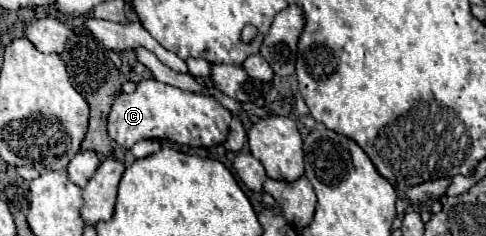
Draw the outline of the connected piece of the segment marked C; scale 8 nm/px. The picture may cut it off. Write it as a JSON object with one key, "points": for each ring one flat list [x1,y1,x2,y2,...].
{"points":[[142,79,130,95,118,95,108,115,108,135,124,149,142,139,166,139,188,147,214,147,226,141,230,111,214,97,188,93,156,79]]}

